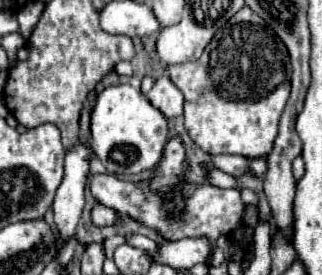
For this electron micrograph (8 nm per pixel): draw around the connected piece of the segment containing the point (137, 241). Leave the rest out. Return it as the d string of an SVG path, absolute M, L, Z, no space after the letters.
M128 234L128 236L126 236L126 242L128 242L130 246L134 246L134 248L140 248L140 250L148 252L150 256L154 256L156 250L158 250L158 244L156 244L152 238L142 236L142 234Z

